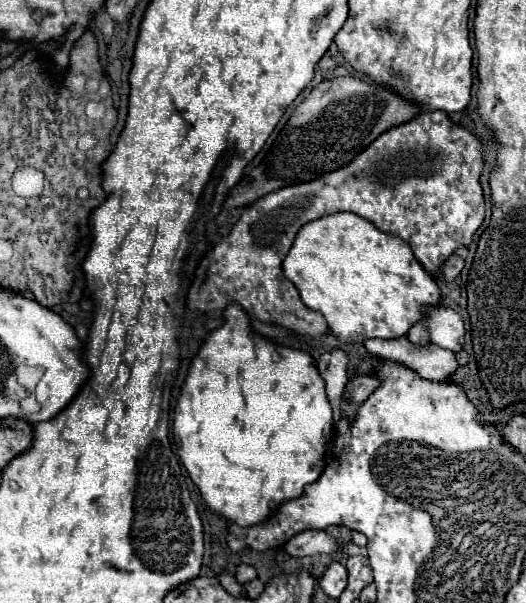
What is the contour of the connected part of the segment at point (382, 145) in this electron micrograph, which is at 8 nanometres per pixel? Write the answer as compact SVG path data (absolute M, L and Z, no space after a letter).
M432 111L432 113L420 113L408 123L402 123L400 127L392 127L390 131L384 131L384 135L376 137L352 163L330 171L328 175L320 175L312 181L282 187L280 191L272 191L272 195L264 195L264 199L254 201L242 217L236 221L236 225L230 229L228 237L224 237L218 245L214 245L198 263L198 269L194 273L194 283L188 293L188 305L192 309L200 311L212 311L212 309L224 309L228 303L236 301L242 305L242 309L264 323L276 323L282 327L288 327L300 335L310 337L322 337L328 333L326 319L308 307L304 307L296 287L284 277L282 273L282 261L286 253L292 247L292 241L302 225L308 221L320 219L322 215L338 213L338 211L350 211L356 213L370 223L374 223L380 231L390 231L394 235L400 235L406 243L410 243L416 259L422 263L422 267L432 273L440 275L442 263L448 255L452 255L458 247L468 247L472 241L472 235L478 231L478 227L484 221L484 195L480 187L480 175L482 175L482 153L480 153L480 139L474 137L468 129L462 125L454 125L444 111Z

